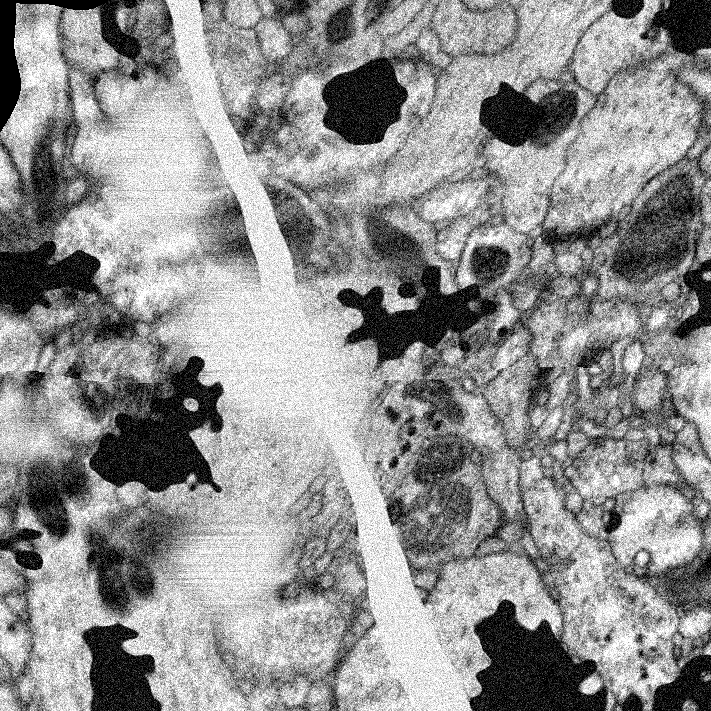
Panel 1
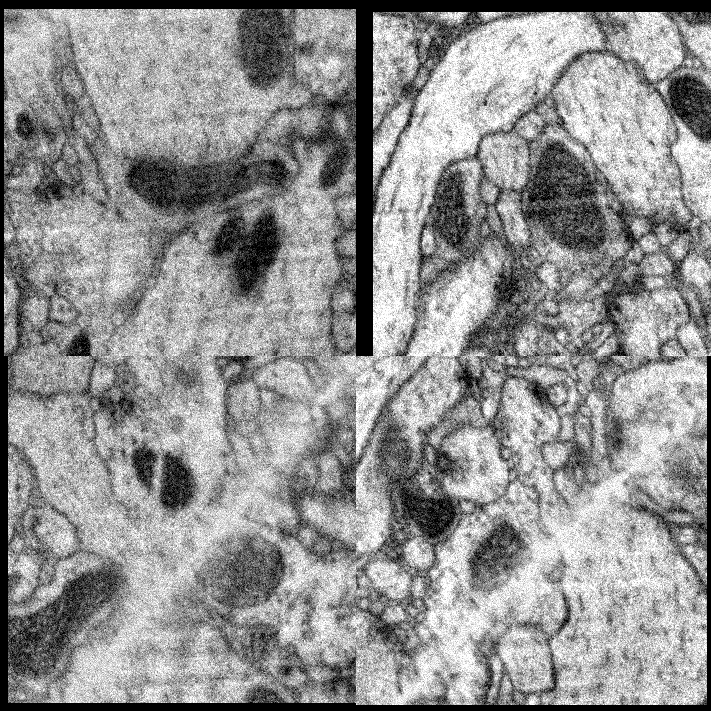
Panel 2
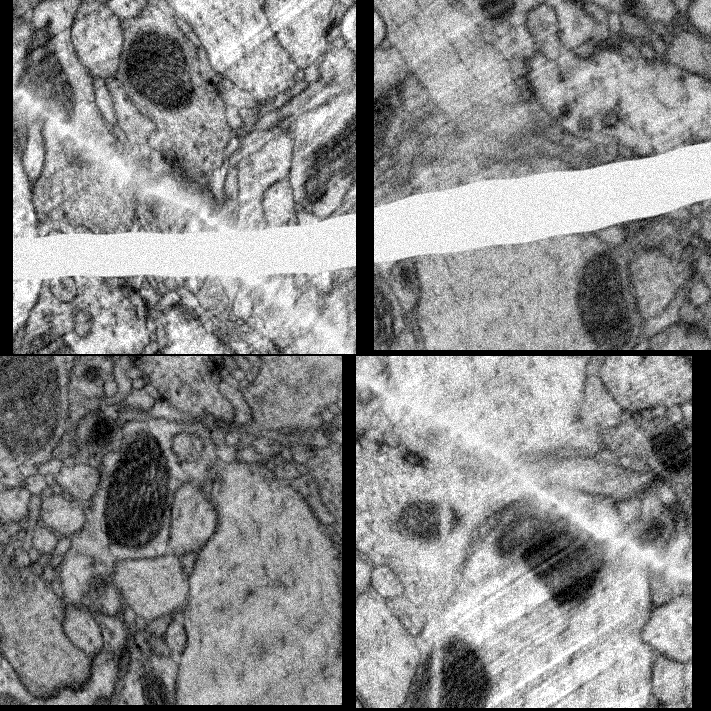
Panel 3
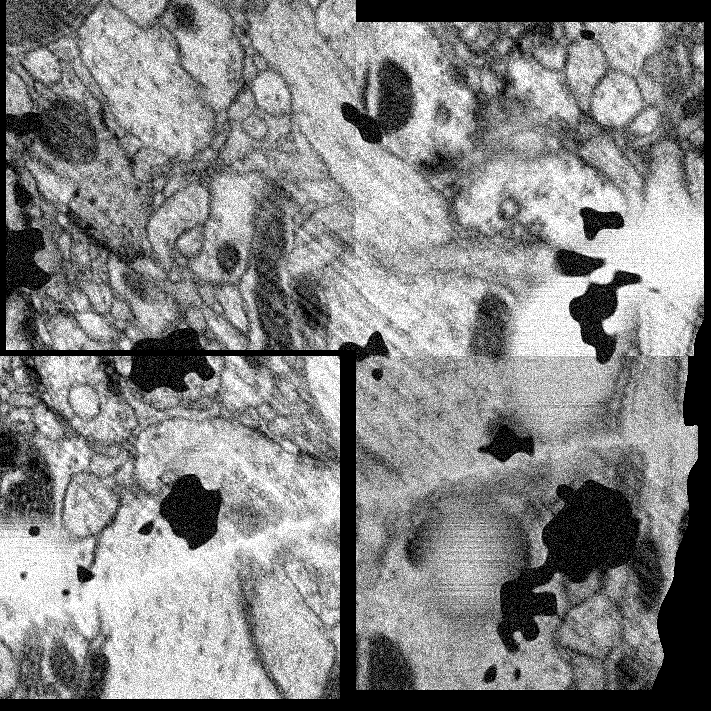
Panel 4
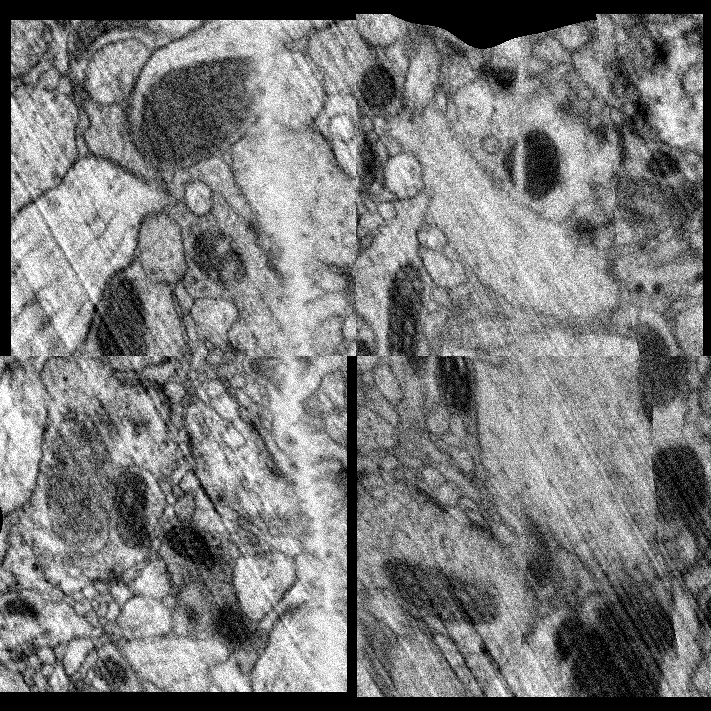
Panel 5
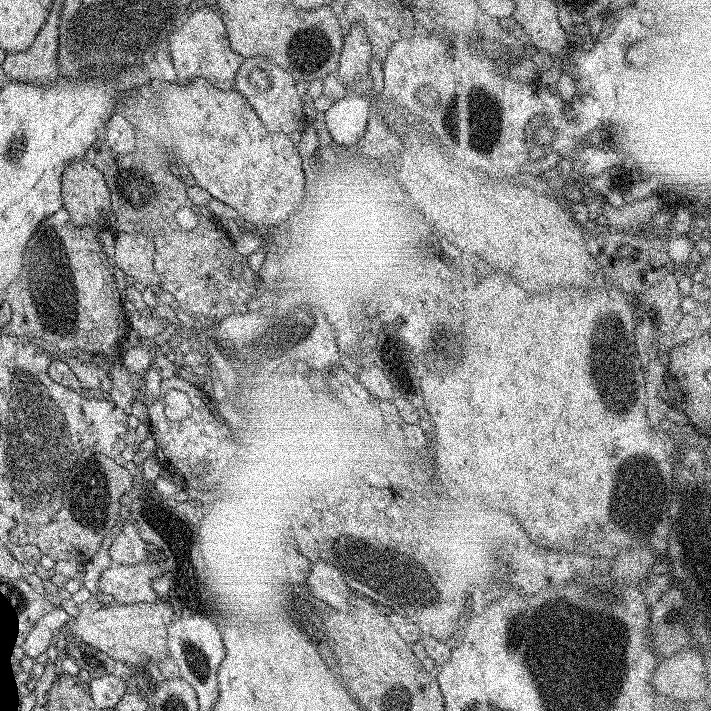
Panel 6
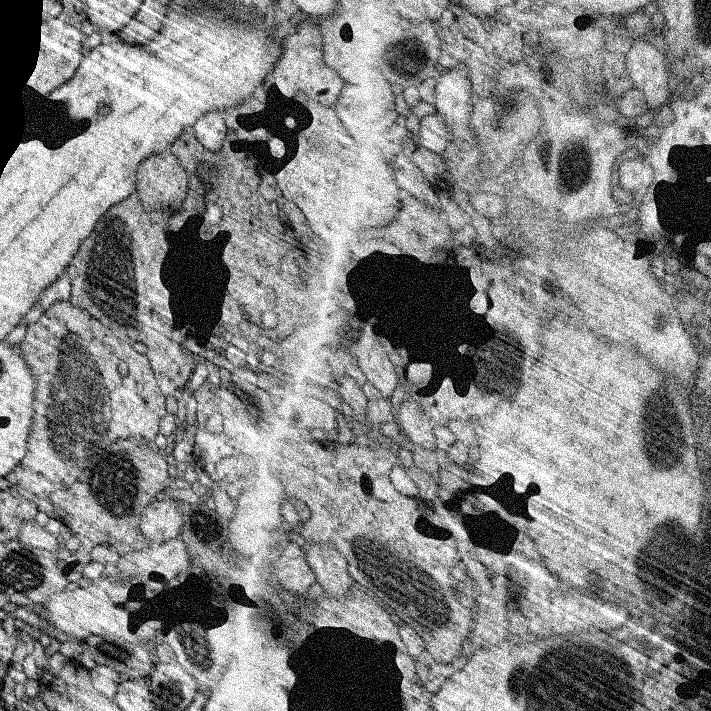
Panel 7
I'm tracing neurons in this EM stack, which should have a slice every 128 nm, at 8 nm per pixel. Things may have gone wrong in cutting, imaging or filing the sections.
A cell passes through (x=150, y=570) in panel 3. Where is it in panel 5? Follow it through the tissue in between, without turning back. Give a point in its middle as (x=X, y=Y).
(x=181, y=666)

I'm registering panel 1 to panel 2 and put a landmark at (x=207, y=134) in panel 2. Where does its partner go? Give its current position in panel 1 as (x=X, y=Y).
(x=190, y=496)

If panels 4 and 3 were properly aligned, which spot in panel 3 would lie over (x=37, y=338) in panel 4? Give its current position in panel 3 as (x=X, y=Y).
(x=149, y=330)

